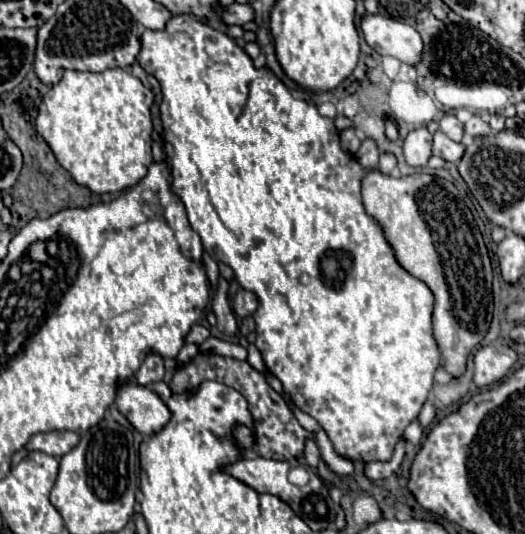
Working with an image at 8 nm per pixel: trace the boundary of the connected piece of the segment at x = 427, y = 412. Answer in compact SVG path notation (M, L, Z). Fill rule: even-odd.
M425 403L421 408L418 419L423 428L427 428L435 419L436 411L434 405Z

